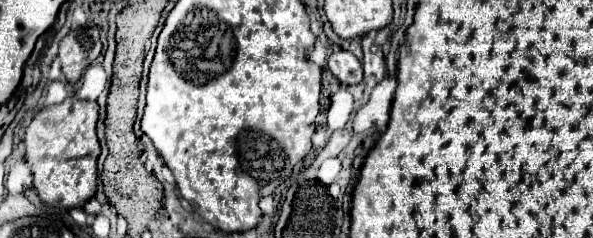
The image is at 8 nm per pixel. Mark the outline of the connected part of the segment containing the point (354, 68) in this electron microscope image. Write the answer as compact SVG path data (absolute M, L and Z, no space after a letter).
M336 50L330 58L328 58L328 68L330 72L342 82L342 84L358 84L364 78L362 72L362 64L358 62L358 58L348 52L348 50Z

